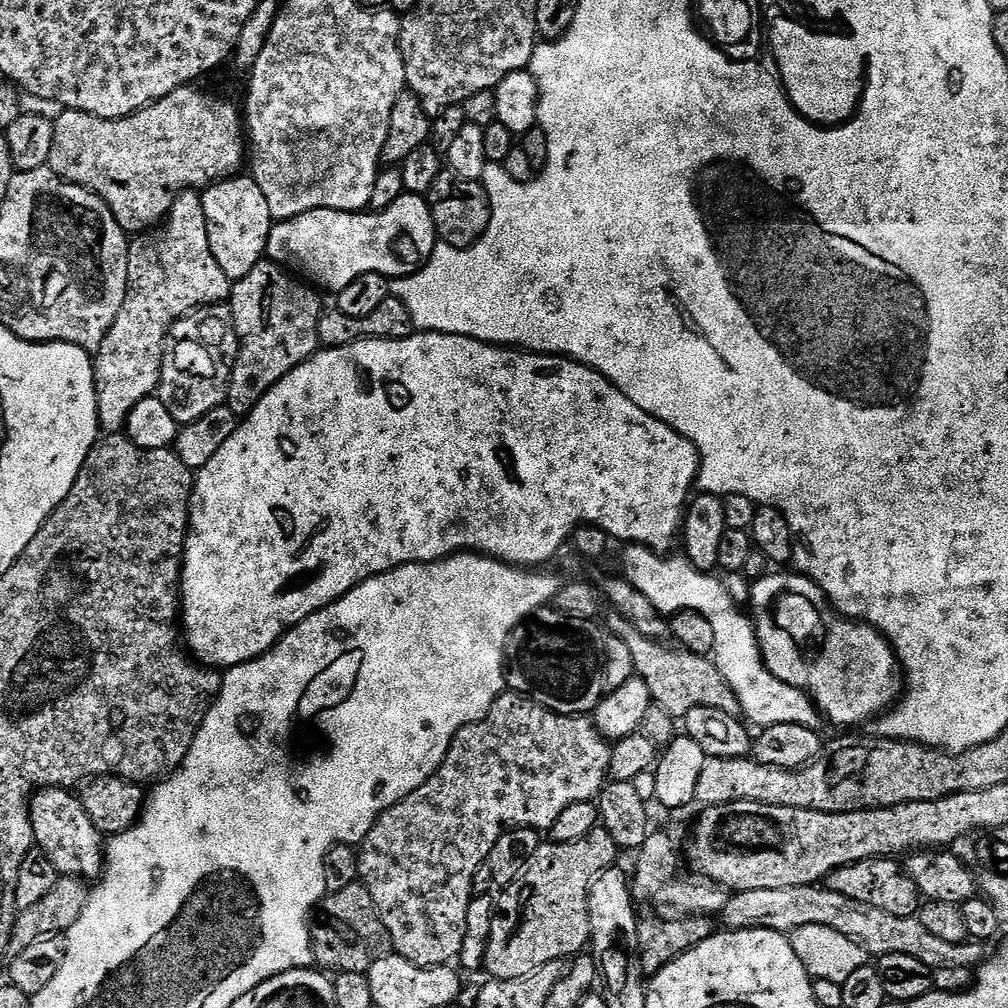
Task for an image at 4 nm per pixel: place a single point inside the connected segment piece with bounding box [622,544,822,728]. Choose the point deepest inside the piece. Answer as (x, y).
(676, 584)

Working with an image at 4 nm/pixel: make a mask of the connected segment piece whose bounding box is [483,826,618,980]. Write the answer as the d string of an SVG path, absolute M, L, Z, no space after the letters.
M603 826L590 830L590 834L586 834L586 838L578 838L578 842L541 842L521 876L507 885L500 897L495 897L494 922L490 922L490 942L486 946L483 971L489 972L487 975L493 980L526 978L526 974L534 974L534 970L538 970L538 966L546 966L546 962L567 961L581 955L592 938L588 909L590 886L598 874L617 863L616 855L618 849L614 838Z

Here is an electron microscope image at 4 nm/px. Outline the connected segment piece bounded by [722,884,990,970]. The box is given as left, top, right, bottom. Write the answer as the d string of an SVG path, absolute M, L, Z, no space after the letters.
M820 884L790 886L787 890L732 892L724 907L722 919L723 927L734 932L757 928L791 934L802 926L830 926L830 930L838 930L855 944L862 945L869 957L910 954L910 958L918 958L918 962L926 962L926 966L934 970L942 966L966 966L972 970L983 964L990 955L983 943L945 942L935 934L930 934L930 930L926 930L926 926L922 926L916 916L886 914L886 910L866 906L866 902L854 902L854 898L834 894L834 890Z

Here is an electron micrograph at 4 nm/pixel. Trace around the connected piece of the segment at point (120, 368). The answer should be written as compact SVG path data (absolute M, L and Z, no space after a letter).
M199 191L183 192L163 222L139 233L129 243L126 302L122 302L114 326L110 326L102 346L94 354L96 405L100 427L105 433L123 433L138 402L159 389L164 346L174 322L198 308L227 301L232 286L233 281L222 274L222 266L218 266L210 250L204 197Z

